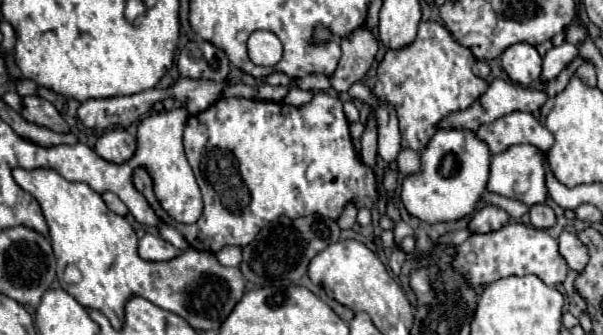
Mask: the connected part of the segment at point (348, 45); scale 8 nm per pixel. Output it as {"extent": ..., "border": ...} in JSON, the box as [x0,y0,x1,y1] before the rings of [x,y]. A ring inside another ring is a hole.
{"extent":[331,24,379,92],"border":[[[363,24],[351,36],[341,40],[341,48],[343,48],[343,54],[335,74],[331,76],[331,86],[337,92],[347,92],[351,84],[365,78],[365,74],[369,72],[377,56],[379,44],[373,32]]]}

